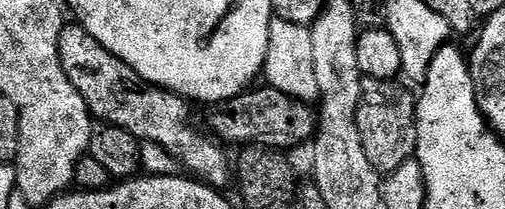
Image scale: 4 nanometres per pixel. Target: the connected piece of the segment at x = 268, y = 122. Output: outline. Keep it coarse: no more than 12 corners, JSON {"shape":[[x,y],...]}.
{"shape":[[250,88],[209,107],[205,129],[228,146],[286,152],[311,141],[315,109]]}

